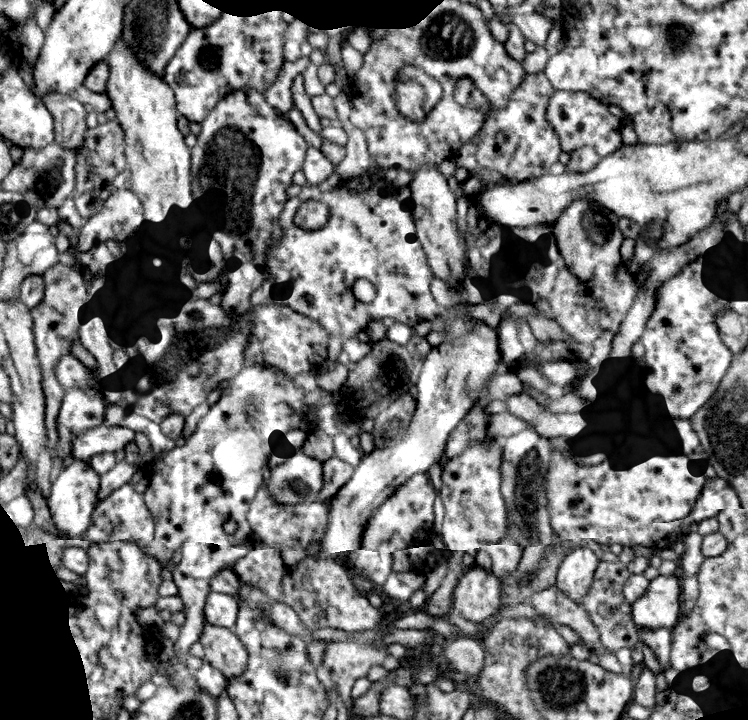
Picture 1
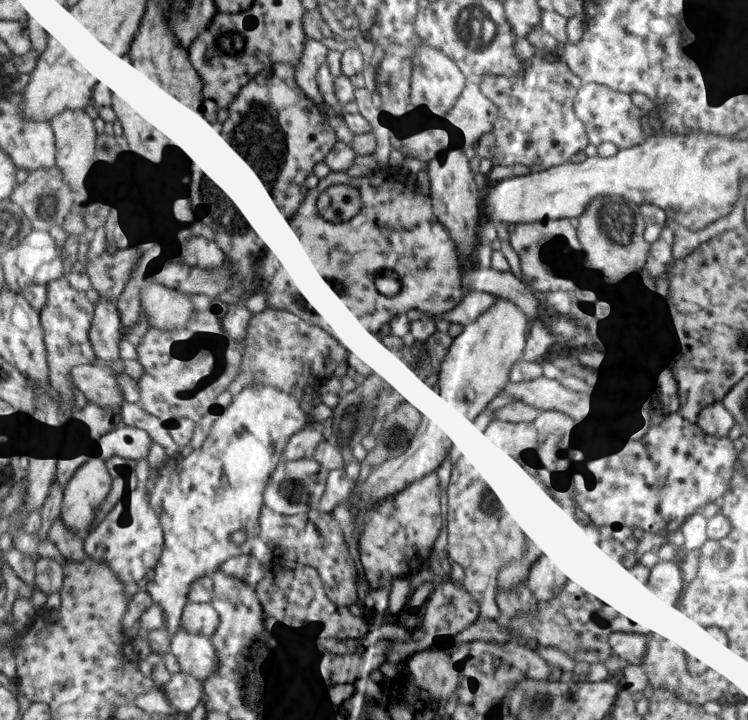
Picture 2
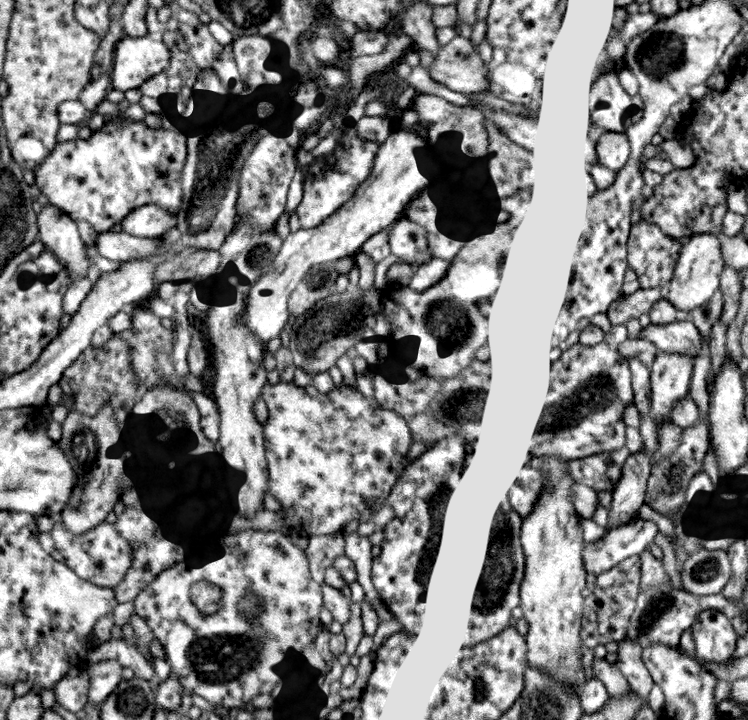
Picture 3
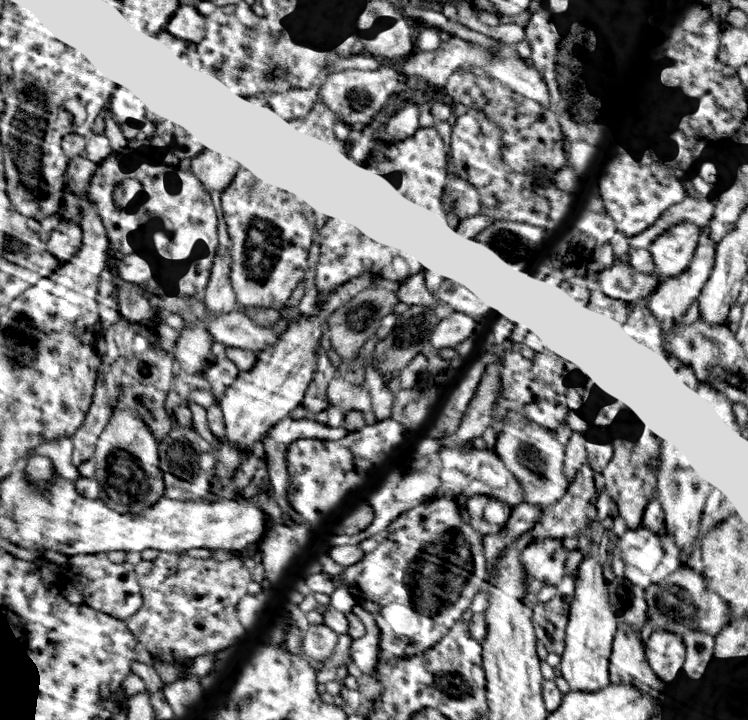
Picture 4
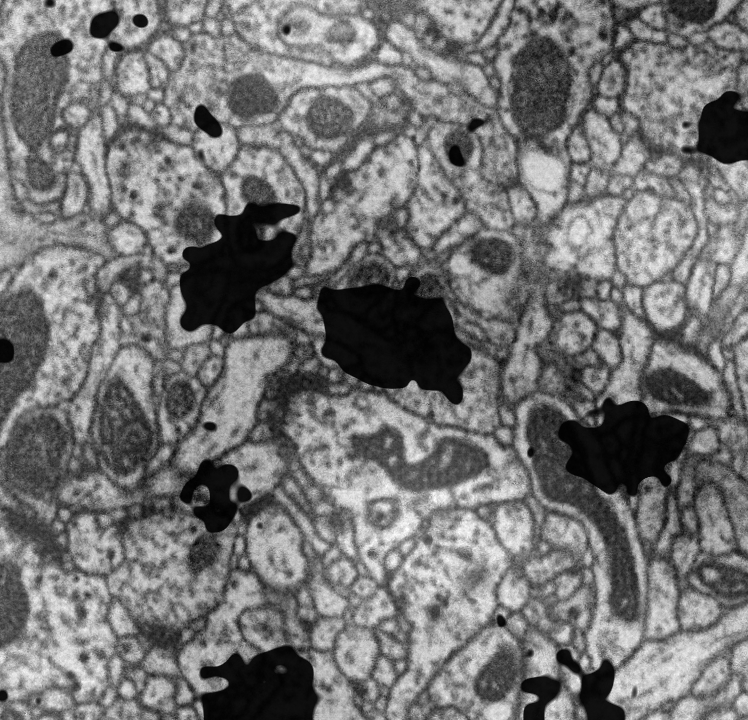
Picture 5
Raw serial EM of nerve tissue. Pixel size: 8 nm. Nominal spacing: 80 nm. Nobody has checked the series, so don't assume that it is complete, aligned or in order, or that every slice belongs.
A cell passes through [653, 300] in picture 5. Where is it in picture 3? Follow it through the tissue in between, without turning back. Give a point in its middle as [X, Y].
[698, 270]

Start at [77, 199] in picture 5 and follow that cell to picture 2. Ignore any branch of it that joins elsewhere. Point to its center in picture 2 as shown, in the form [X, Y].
[715, 420]

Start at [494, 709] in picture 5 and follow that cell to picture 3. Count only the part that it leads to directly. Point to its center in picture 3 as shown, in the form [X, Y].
[452, 690]

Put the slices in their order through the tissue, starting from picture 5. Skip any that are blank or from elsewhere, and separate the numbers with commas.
5, 4, 2, 1, 3

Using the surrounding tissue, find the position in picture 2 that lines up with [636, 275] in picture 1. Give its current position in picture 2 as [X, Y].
[661, 263]

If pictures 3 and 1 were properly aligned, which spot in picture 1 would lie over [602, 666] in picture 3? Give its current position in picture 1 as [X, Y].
[94, 104]

